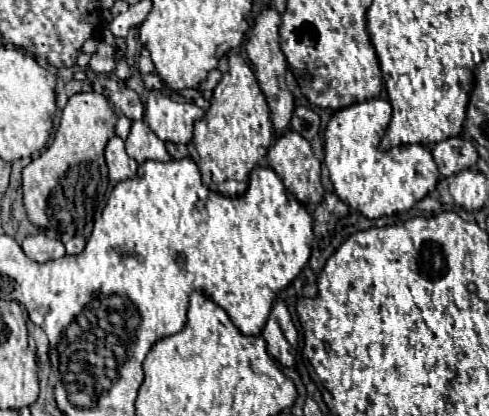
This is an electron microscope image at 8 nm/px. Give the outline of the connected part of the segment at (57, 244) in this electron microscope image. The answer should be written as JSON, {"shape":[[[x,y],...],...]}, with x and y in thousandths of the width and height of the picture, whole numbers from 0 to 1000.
{"shape":[[[92,558],[63,563],[43,582],[51,611],[72,630],[100,630],[108,620],[125,620],[133,611],[133,591],[117,572],[100,572]]]}

